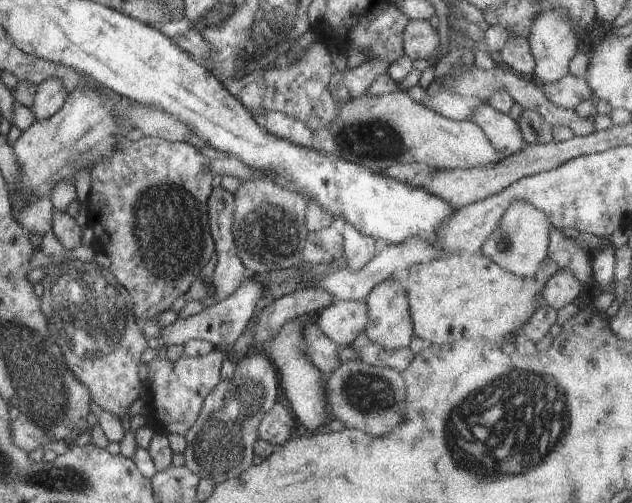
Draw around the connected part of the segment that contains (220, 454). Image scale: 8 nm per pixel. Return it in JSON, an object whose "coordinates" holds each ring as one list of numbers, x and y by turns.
{"coordinates":[[250,351,238,359,231,379,220,381,204,399,196,422,184,438,187,449,183,452,186,467,199,478,212,479,215,484,237,477,252,465,253,446,259,439,258,427,262,417,278,401,279,378,272,362,257,351]]}

